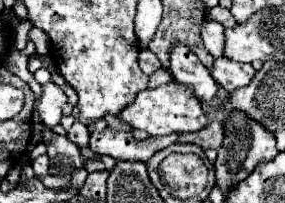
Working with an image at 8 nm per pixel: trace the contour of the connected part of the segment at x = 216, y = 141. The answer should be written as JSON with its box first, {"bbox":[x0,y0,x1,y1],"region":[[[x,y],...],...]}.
{"bbox":[178,123,224,149],"region":[[[210,123],[206,129],[194,133],[194,135],[178,135],[178,143],[194,143],[202,149],[218,149],[222,145],[224,131],[222,123]]]}

